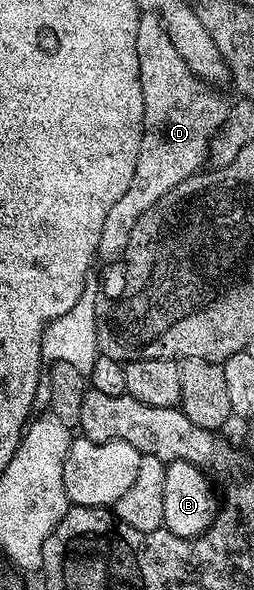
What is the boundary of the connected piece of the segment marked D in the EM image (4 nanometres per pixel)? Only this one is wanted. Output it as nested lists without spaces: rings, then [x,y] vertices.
[[[143,16],[139,19],[137,32],[137,64],[139,65],[139,79],[141,80],[141,100],[143,101],[143,135],[137,168],[133,172],[131,187],[109,208],[109,216],[105,216],[105,224],[101,228],[101,240],[98,253],[107,260],[122,255],[131,242],[131,233],[139,222],[142,214],[150,215],[155,205],[167,193],[178,191],[188,180],[194,179],[204,169],[211,153],[211,142],[225,124],[229,102],[226,102],[208,83],[200,81],[186,66],[185,60],[178,54],[164,30],[163,23],[158,17]]]

